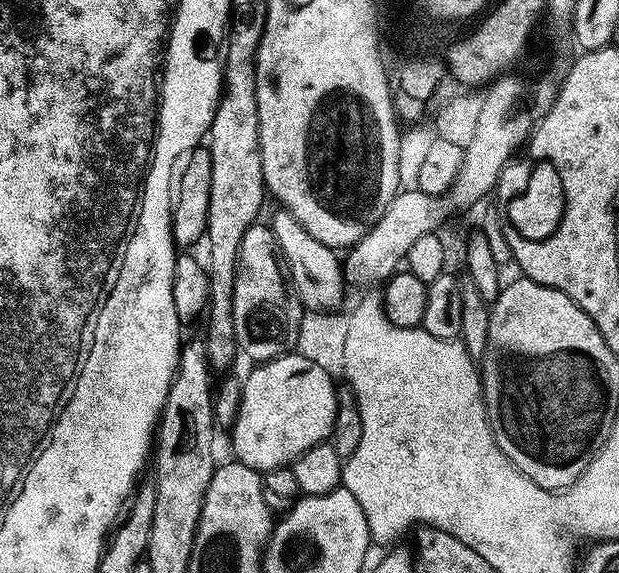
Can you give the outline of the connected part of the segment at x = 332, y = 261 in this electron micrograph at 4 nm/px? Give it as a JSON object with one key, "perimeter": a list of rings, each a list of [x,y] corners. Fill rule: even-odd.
{"perimeter":[[[278,211],[271,220],[271,228],[277,248],[280,249],[280,260],[287,270],[288,280],[291,282],[292,291],[296,294],[298,301],[306,310],[337,311],[341,305],[341,281],[343,282],[343,265],[338,254],[328,249],[315,235],[307,235],[307,231],[297,222],[290,213]]]}

